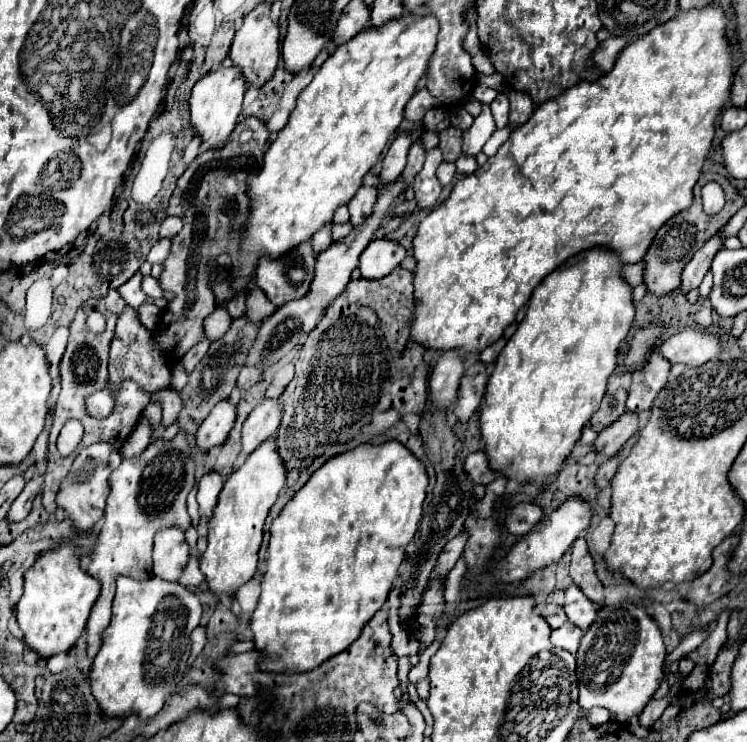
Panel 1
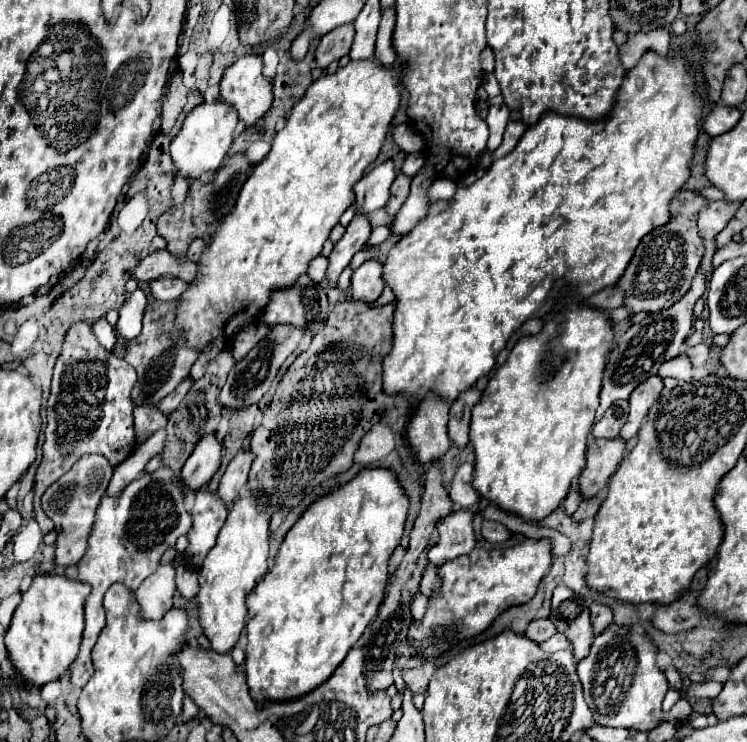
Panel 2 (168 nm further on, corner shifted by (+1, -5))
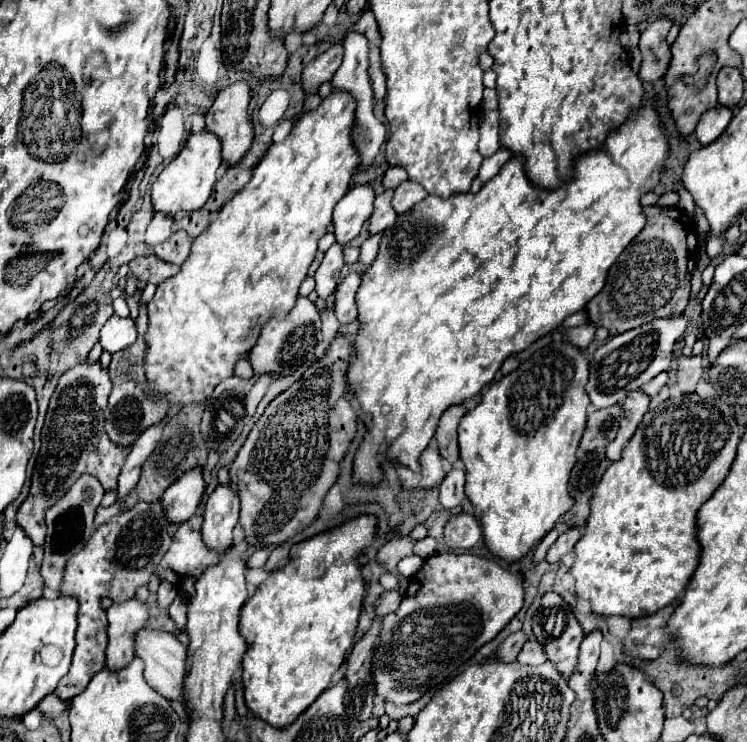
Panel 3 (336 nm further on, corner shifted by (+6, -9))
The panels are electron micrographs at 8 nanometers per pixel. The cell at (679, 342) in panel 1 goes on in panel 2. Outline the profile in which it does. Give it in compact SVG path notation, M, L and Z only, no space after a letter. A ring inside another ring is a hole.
M680 354L678 358L672 358L668 362L664 362L664 366L660 366L658 374L662 378L678 378L678 380L692 380L692 362L686 354Z

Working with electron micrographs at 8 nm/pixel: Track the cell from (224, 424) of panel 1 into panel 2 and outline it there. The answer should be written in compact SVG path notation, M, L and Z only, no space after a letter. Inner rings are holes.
M208 434L208 438L202 438L196 444L196 450L186 460L180 476L188 490L198 490L202 484L206 484L216 470L220 468L222 460L222 442L216 438L216 434Z

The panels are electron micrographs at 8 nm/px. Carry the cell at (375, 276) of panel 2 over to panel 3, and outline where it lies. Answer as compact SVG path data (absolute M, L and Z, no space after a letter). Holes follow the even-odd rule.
M349 274L335 290L335 314L341 324L351 324L357 320L357 304L355 304L355 292L361 284L361 274Z

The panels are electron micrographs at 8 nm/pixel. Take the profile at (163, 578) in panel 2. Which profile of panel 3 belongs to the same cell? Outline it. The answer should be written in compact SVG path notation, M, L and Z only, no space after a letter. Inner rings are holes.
M131 598L121 604L113 604L107 610L109 630L107 630L107 650L105 650L105 668L107 670L121 670L133 658L133 638L135 632L147 626L149 610L147 604Z

